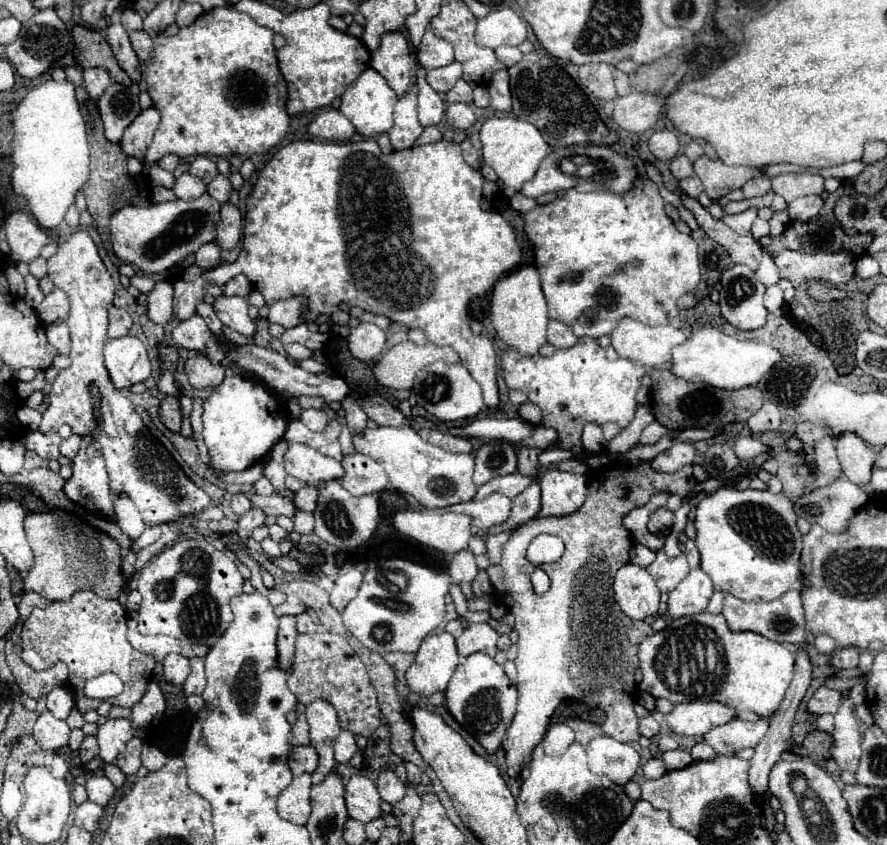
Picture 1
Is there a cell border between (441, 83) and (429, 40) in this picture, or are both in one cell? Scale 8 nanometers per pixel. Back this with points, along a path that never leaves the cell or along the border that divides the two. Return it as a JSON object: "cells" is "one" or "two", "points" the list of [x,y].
{"cells":"two","points":[[426,70],[436,69],[437,67],[444,67],[445,65],[450,65],[454,60]]}

